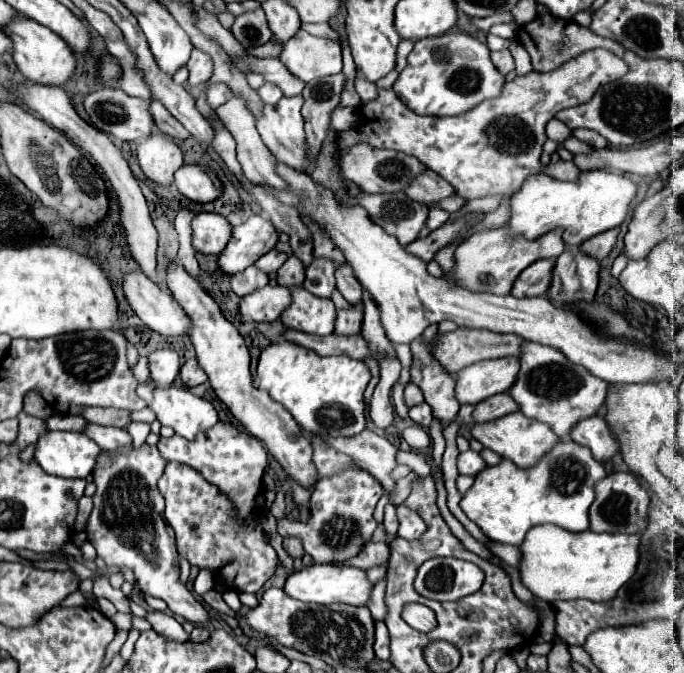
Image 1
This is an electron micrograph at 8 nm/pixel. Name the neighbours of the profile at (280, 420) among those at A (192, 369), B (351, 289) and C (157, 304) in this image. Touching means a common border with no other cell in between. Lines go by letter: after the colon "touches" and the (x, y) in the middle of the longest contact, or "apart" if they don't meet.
A: touches (202, 368)
B: apart
C: touches (181, 307)

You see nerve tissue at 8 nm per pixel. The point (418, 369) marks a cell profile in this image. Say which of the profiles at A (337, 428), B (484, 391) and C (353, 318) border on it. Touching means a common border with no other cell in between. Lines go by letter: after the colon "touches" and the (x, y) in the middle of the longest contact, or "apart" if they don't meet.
A: apart
B: touches (454, 390)
C: apart

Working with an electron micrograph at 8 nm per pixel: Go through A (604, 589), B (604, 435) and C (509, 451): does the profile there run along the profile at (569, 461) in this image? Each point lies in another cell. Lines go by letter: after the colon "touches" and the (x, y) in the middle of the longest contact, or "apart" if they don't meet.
A: touches (552, 524)
B: touches (587, 449)
C: touches (535, 462)

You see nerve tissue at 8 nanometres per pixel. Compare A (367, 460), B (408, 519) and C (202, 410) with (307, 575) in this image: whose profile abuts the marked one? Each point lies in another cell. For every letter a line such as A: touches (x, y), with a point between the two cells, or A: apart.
A: apart
B: apart
C: apart

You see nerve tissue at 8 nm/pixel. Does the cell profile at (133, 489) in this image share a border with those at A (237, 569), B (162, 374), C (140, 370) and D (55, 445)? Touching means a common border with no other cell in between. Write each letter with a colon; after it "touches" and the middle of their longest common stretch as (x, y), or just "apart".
A: touches (164, 509)
B: apart
C: apart
D: touches (96, 461)

